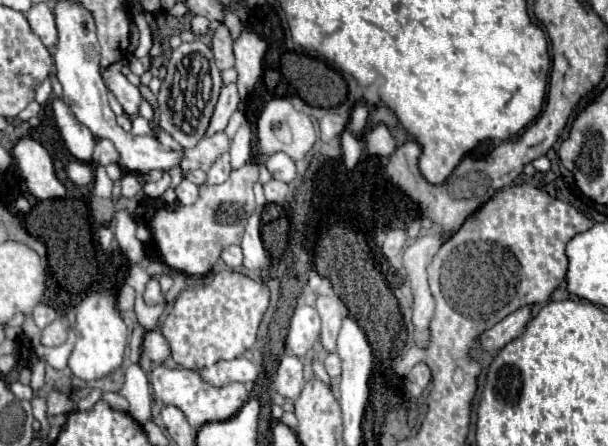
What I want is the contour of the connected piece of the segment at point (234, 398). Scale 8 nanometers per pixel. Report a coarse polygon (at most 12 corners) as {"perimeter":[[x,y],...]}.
{"perimeter":[[156,366],[154,394],[196,430],[230,420],[250,398],[196,370]]}

